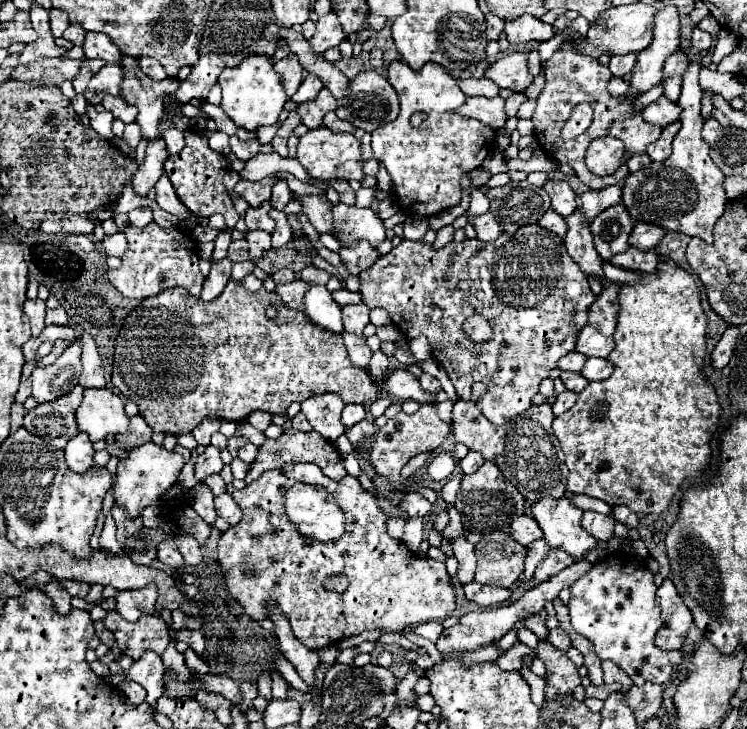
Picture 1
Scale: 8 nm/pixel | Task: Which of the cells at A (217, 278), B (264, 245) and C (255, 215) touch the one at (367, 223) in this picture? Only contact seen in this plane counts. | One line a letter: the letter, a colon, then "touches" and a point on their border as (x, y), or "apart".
A: apart
B: apart
C: apart

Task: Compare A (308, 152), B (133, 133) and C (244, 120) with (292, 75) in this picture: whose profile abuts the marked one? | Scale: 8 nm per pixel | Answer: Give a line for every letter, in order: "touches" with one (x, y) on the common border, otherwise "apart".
A: apart
B: apart
C: touches (280, 79)

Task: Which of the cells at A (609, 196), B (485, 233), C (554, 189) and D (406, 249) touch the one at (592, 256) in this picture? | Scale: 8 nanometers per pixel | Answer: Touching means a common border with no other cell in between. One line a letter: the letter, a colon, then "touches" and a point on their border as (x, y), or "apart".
A: touches (583, 214)
B: apart
C: touches (572, 211)
D: touches (573, 259)

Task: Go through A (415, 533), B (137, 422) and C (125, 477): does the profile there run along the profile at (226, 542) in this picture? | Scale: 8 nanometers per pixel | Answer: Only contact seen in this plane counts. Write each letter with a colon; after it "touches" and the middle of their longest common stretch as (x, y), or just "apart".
A: touches (408, 549)
B: apart
C: apart

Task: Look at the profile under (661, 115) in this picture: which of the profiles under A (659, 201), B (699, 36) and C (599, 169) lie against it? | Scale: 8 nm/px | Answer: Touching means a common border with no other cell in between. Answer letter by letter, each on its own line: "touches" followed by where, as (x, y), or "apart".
A: touches (681, 110)
B: apart
C: apart

